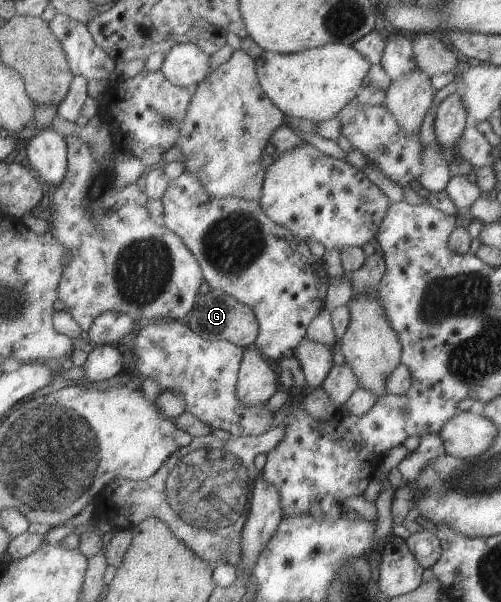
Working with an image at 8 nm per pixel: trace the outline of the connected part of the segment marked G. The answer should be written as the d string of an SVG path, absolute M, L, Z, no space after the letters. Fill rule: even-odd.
M210 289L204 296L198 296L198 304L191 310L187 326L199 338L208 341L227 341L242 349L251 347L258 336L258 322L252 310L220 290Z

